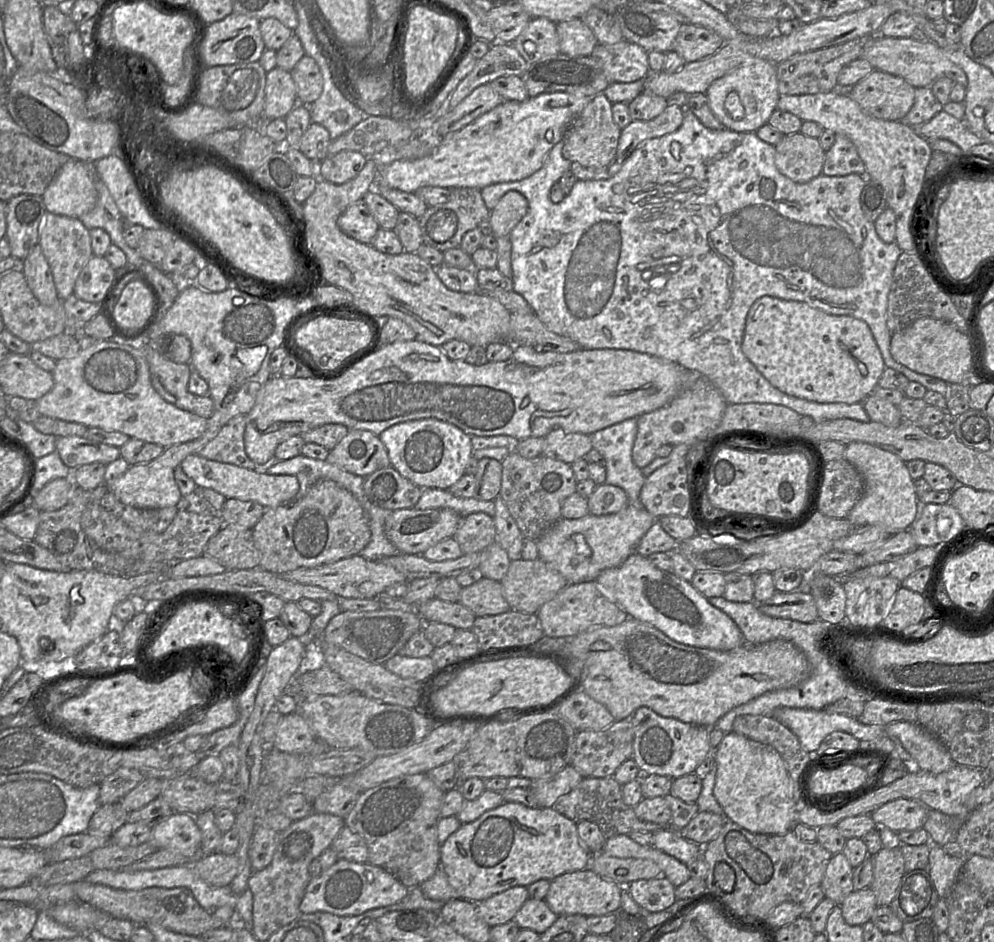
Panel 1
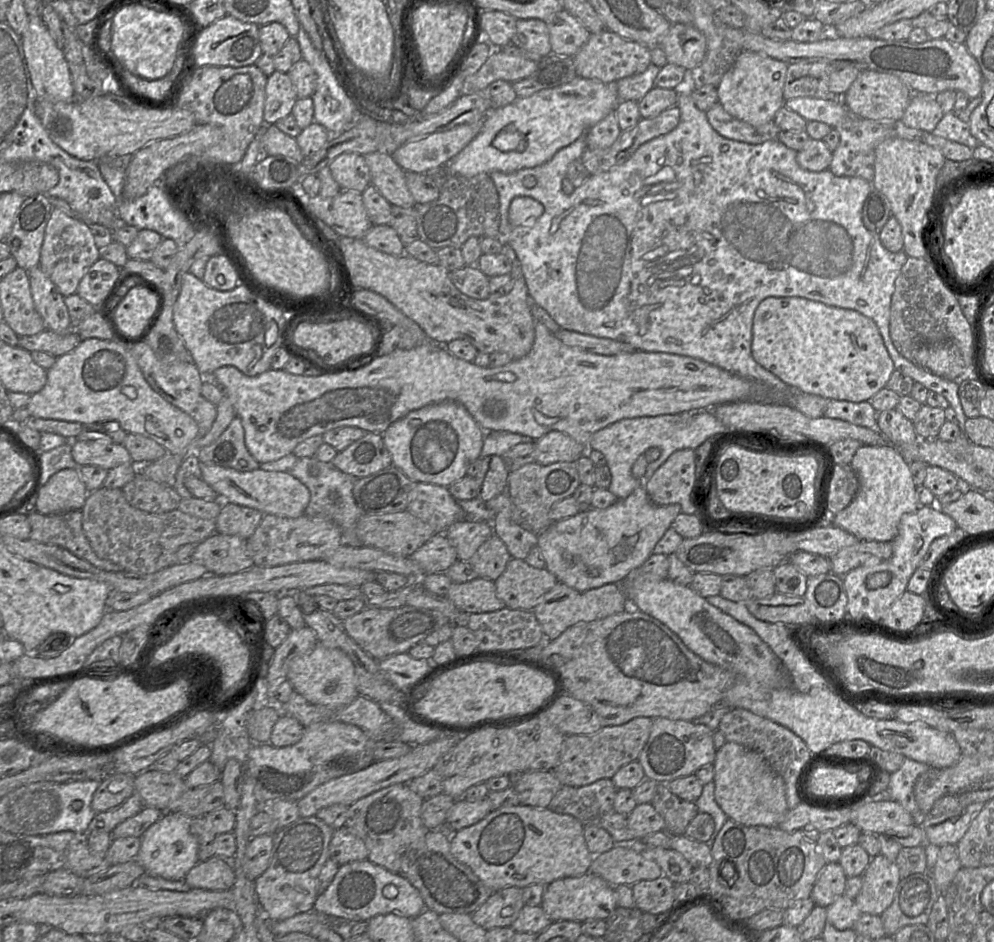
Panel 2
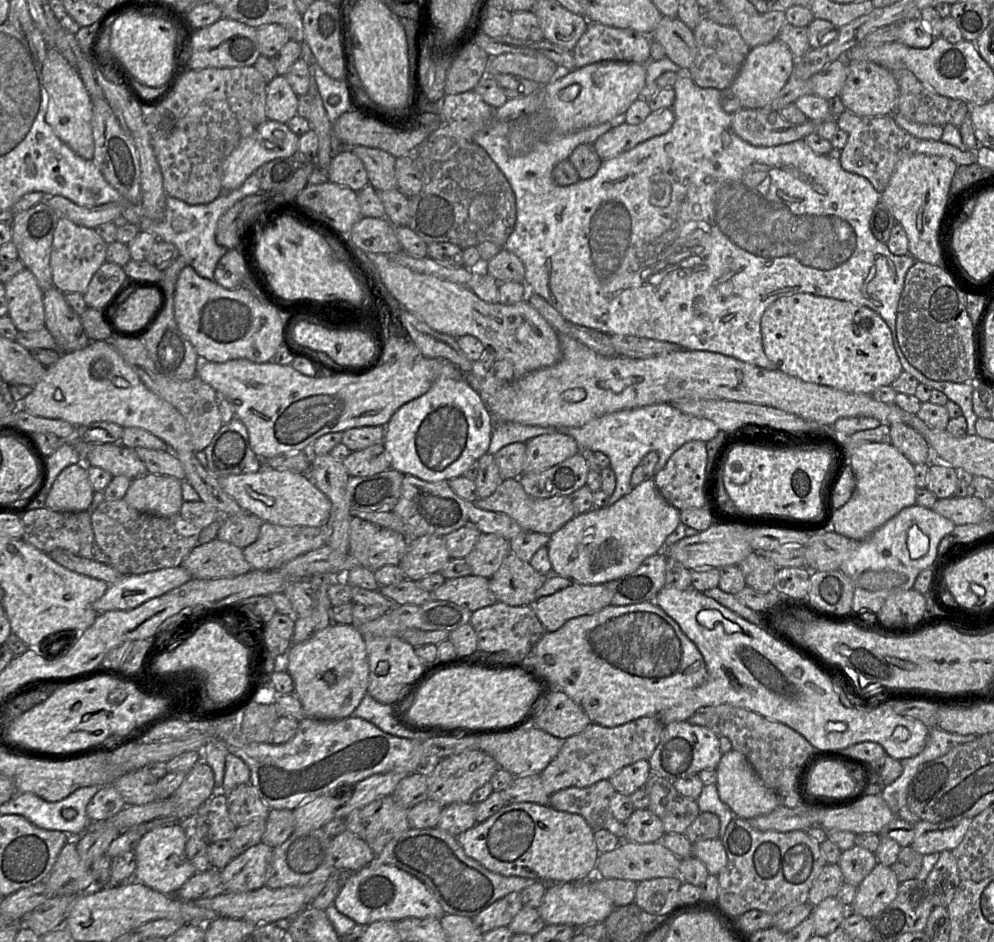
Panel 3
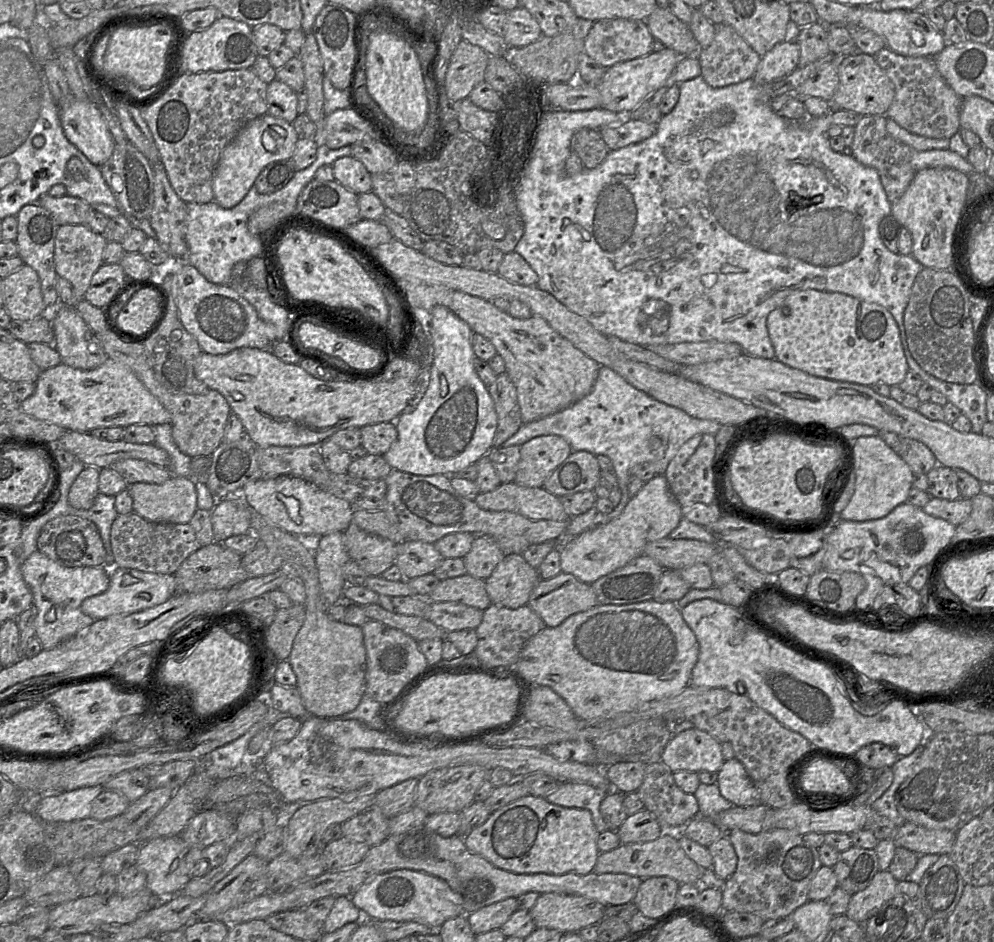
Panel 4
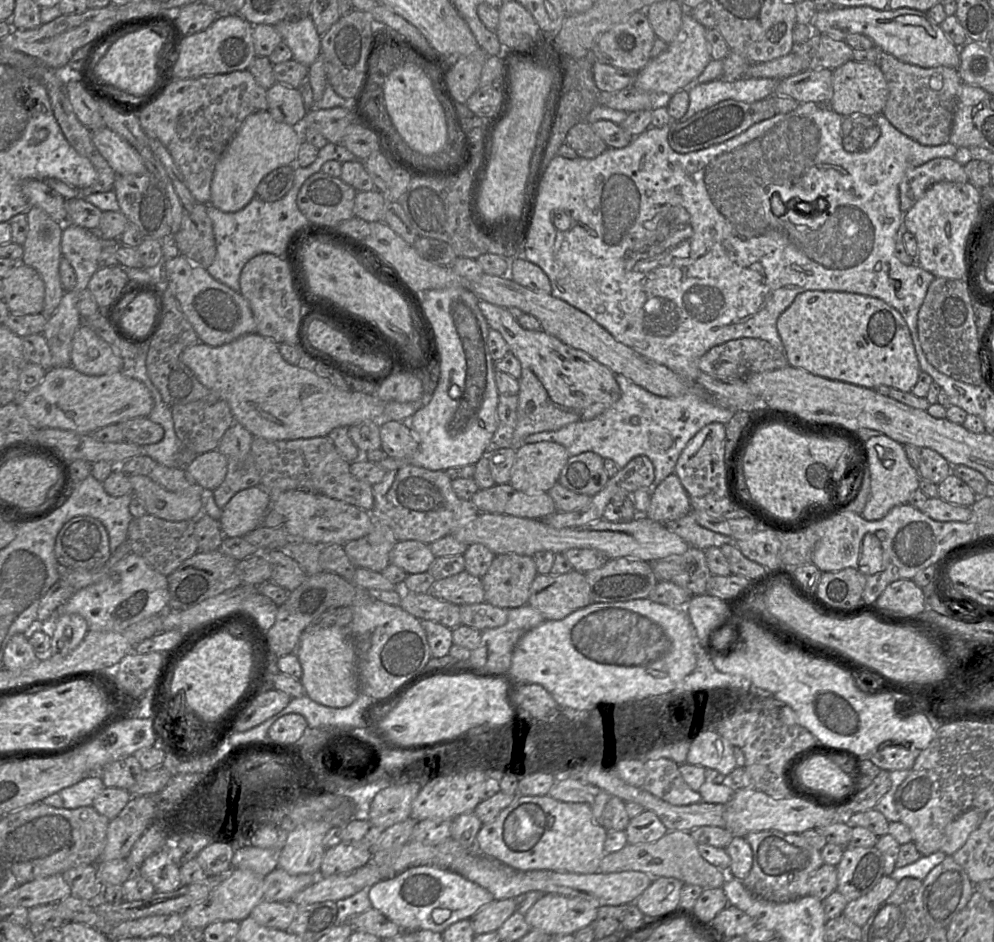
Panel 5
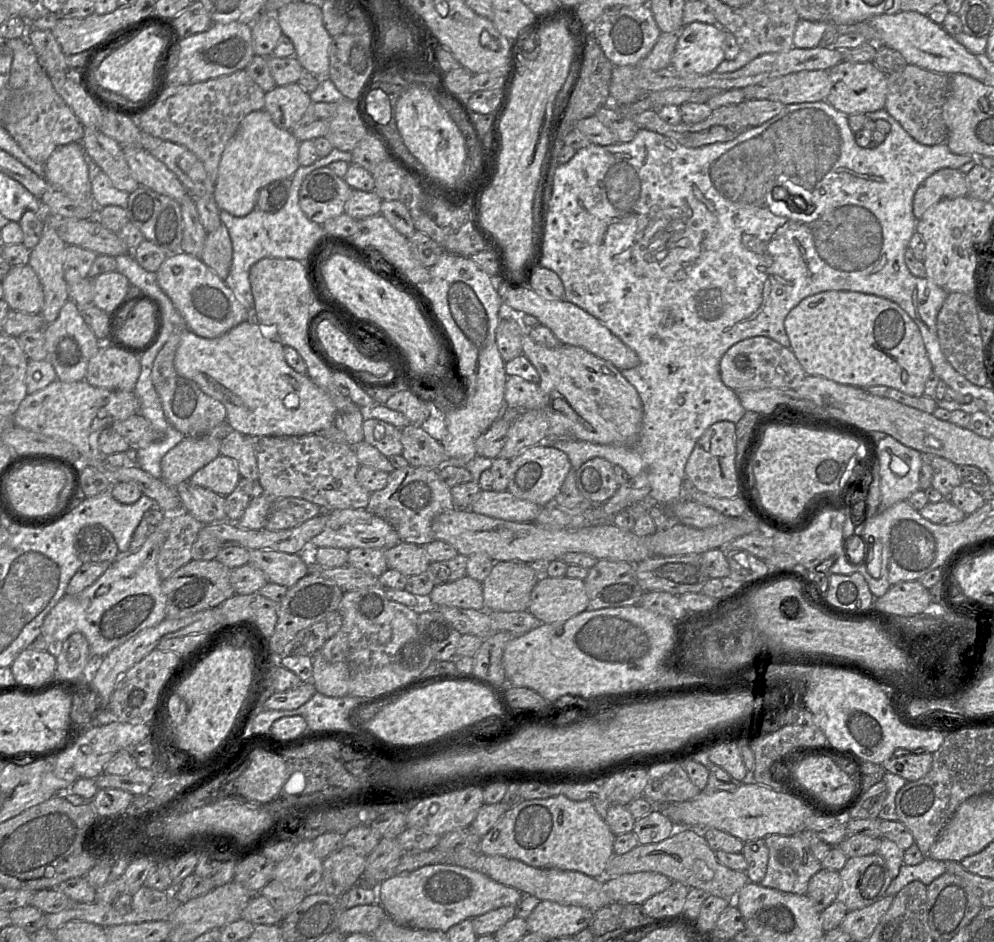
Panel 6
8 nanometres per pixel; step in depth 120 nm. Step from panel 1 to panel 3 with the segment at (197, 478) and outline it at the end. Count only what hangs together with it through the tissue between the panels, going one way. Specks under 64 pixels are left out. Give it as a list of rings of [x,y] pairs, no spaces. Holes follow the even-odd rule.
[[[263,467],[255,473],[217,478],[223,491],[247,513],[262,522],[285,527],[323,527],[329,518],[331,502],[307,474],[287,469]]]

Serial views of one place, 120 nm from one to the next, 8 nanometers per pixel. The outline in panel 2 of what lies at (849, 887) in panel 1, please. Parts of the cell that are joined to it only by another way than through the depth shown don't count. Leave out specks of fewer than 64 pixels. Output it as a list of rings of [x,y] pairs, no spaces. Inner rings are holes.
[[[838,862],[827,863],[813,886],[810,898],[815,905],[828,908],[843,895],[847,876]]]

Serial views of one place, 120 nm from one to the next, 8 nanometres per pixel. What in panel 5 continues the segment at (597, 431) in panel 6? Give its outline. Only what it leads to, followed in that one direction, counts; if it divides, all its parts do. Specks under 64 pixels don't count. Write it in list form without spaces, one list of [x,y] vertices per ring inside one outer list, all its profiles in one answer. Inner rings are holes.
[[[479,300],[478,306],[489,327],[503,336],[509,346],[509,351],[518,358],[521,364],[521,376],[518,379],[517,424],[513,435],[513,446],[524,443],[525,438],[531,434],[555,431],[577,421],[593,419],[620,398],[621,390],[615,379],[615,374],[586,352],[565,344],[543,330],[524,329],[507,308],[484,300]]]

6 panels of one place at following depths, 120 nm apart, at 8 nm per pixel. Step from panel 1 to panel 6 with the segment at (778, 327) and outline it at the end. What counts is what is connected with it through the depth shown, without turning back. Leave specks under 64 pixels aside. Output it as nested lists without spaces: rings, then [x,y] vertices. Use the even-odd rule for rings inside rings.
[[[854,291],[820,292],[801,300],[786,316],[784,327],[790,349],[807,375],[819,375],[859,388],[886,386],[921,397],[925,383],[933,373],[919,327],[897,303],[884,297]]]

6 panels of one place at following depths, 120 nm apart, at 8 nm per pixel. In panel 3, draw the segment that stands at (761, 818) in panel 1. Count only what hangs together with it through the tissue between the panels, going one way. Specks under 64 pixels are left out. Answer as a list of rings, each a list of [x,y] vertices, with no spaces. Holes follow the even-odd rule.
[[[732,749],[724,753],[716,767],[716,772],[719,798],[736,817],[752,820],[757,816],[771,813],[780,805],[777,794],[765,785],[741,752]]]

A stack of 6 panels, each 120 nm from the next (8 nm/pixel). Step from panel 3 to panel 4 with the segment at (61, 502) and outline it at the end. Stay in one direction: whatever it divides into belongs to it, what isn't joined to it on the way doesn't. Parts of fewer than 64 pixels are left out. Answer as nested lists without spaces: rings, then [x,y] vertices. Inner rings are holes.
[[[85,466],[72,483],[68,493],[68,503],[77,510],[88,510],[99,493],[98,479],[100,469]]]

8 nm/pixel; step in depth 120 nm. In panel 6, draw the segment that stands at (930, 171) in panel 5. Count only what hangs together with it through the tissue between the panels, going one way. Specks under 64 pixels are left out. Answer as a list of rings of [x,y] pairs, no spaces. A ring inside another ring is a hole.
[[[942,168],[924,180],[913,198],[913,214],[919,219],[928,208],[942,199],[953,199],[968,195],[967,175],[959,169]]]

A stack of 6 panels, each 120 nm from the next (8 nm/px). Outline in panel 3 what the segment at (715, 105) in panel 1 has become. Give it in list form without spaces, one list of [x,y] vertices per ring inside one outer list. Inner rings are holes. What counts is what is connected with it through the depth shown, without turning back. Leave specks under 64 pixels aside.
[[[775,39],[767,44],[751,48],[747,58],[729,87],[730,92],[739,100],[742,108],[759,109],[770,105],[786,85],[795,65],[795,57],[784,42]]]

